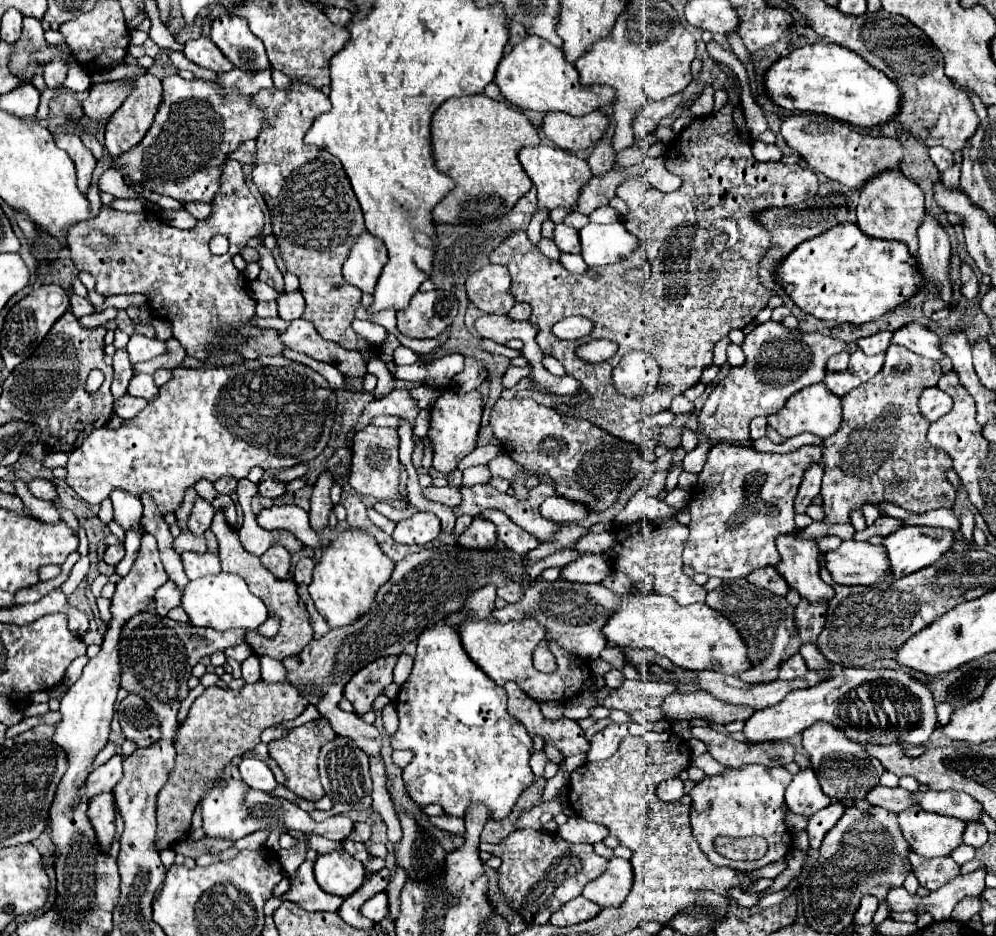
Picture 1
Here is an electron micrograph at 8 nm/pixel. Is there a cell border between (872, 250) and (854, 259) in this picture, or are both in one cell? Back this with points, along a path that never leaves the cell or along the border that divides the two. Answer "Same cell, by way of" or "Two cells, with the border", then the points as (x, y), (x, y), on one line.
Same cell, by way of (861, 252)

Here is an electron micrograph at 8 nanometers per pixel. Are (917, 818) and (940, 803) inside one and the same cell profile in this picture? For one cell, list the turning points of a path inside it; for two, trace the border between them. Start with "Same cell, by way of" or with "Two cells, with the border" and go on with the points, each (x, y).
Two cells, with the border (916, 803), (919, 804), (924, 810), (935, 812), (939, 815), (951, 816), (952, 818), (959, 818), (967, 823)

